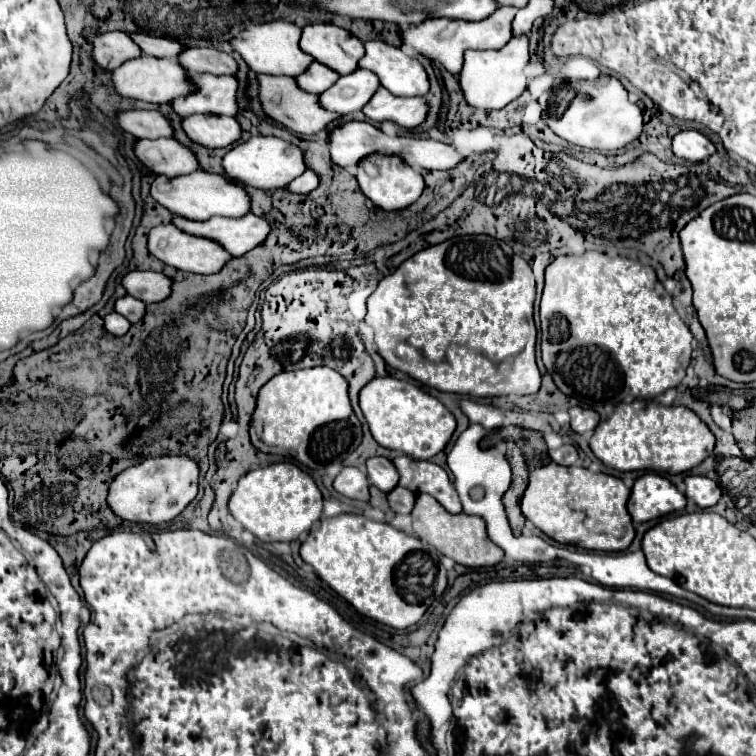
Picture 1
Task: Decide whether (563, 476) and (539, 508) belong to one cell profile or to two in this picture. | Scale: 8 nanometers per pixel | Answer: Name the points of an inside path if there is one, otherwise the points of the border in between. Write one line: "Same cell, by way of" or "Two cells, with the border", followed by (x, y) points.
Same cell, by way of (553, 496)

